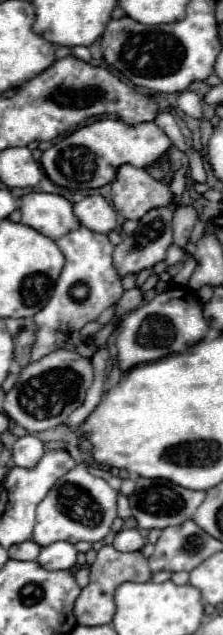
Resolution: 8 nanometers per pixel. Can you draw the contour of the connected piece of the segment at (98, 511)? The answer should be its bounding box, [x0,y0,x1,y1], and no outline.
[33,465,117,547]

